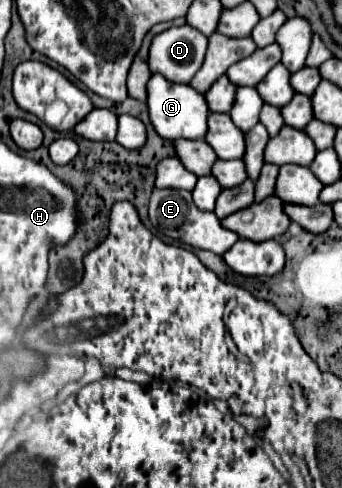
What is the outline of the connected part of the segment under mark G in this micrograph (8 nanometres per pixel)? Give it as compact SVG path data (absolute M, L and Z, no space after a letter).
M152 75L148 81L148 111L150 121L156 127L158 135L176 141L176 139L202 139L208 131L208 103L202 93L192 89L190 85L176 85L164 79L164 75Z

